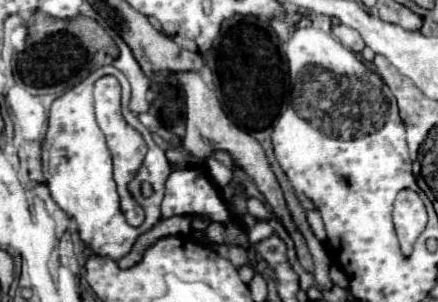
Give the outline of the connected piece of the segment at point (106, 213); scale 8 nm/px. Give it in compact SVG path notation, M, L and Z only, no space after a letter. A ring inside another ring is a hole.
M101 66L97 68L87 80L79 82L75 88L67 90L63 96L59 96L53 104L51 104L51 112L49 112L49 130L43 142L43 174L47 178L49 190L53 200L59 204L59 208L63 208L71 218L75 218L77 226L79 226L79 236L81 240L99 256L109 256L113 260L123 258L131 246L135 244L135 240L147 232L149 228L153 228L153 224L159 222L161 218L161 198L163 198L163 190L165 190L165 178L169 176L169 160L165 158L165 152L153 142L151 132L139 122L137 114L133 114L129 110L129 96L131 96L131 88L129 88L129 80L125 78L125 74L121 74L115 66ZM111 74L121 82L123 88L123 116L125 120L141 134L145 134L145 142L147 142L147 156L141 164L141 168L137 170L135 178L131 180L131 196L135 198L135 202L145 210L145 222L139 228L133 228L125 222L125 216L121 214L119 206L117 206L117 186L113 186L113 164L111 164L111 154L107 150L105 144L105 136L101 132L101 128L97 126L95 114L93 114L93 82L99 80L101 76ZM143 180L151 180L153 186L153 196L145 198L141 194L141 182Z

